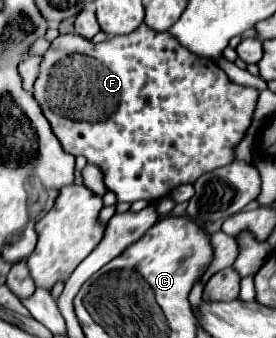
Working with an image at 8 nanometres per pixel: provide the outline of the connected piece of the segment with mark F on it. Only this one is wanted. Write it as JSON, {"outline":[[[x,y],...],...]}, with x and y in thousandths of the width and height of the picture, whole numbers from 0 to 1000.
{"outline":[[[522,68],[500,86],[486,86],[486,98],[399,109],[399,115],[384,115],[370,127],[333,127],[326,115],[283,109],[283,98],[210,104],[188,121],[181,145],[152,163],[145,216],[138,216],[138,234],[123,246],[123,269],[116,275],[123,275],[123,293],[138,299],[138,311],[152,317],[159,346],[188,370],[188,388],[210,405],[217,429],[232,435],[232,447],[246,447],[246,453],[261,453],[275,464],[304,459],[319,470],[319,482],[348,482],[370,500],[370,512],[377,512],[384,553],[420,571],[435,601],[442,595],[486,601],[500,589],[565,595],[565,589],[594,583],[616,559],[630,559],[630,553],[645,553],[659,541],[703,541],[725,518],[848,476],[841,435],[855,423],[870,423],[870,411],[884,405],[891,382],[906,376],[920,311],[928,311],[928,293],[935,293],[935,269],[928,263],[841,246],[819,228],[819,216],[775,180],[746,180],[739,169],[703,169],[703,157],[674,157],[674,145],[659,145],[659,133],[645,133],[645,121],[630,121],[630,109],[616,109],[616,98],[558,98]]]}

